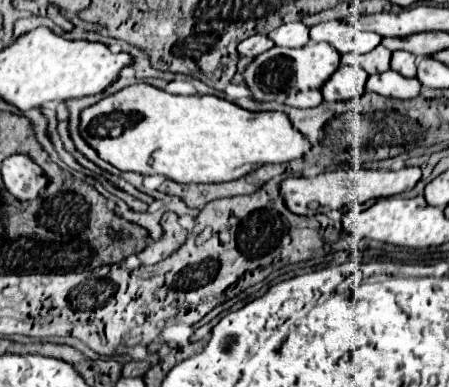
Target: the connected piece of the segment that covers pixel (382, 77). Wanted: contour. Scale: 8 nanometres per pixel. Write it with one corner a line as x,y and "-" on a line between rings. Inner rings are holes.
386,71
386,73
380,73
380,75
370,75
366,89
374,91
378,95
384,95
384,97
406,101
406,99
412,99
412,97
418,97
422,85
416,77
406,79
406,77
400,77
400,73

